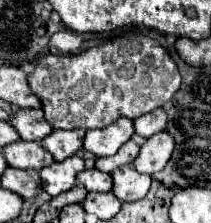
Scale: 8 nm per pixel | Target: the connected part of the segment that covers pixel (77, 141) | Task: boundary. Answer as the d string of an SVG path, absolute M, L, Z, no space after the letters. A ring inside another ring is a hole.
M53 130L51 136L41 140L41 144L53 154L55 160L65 160L83 148L83 130Z

